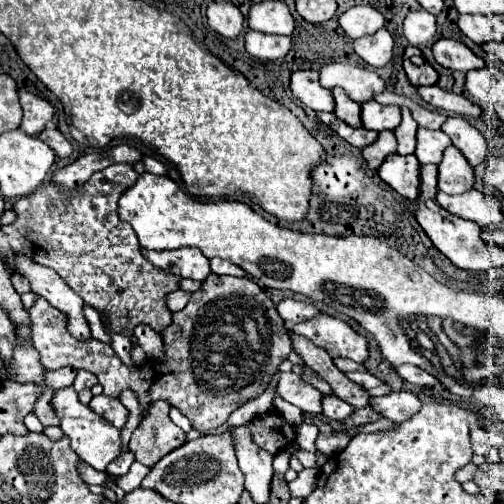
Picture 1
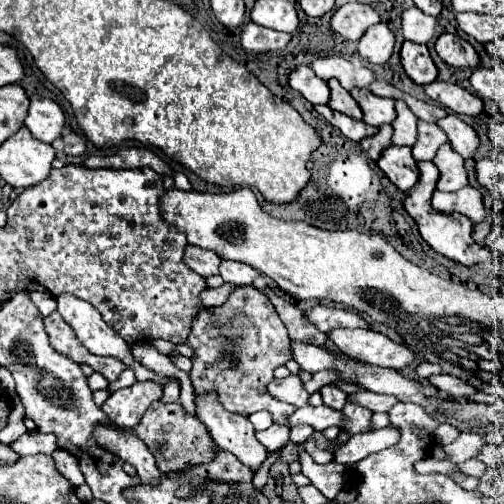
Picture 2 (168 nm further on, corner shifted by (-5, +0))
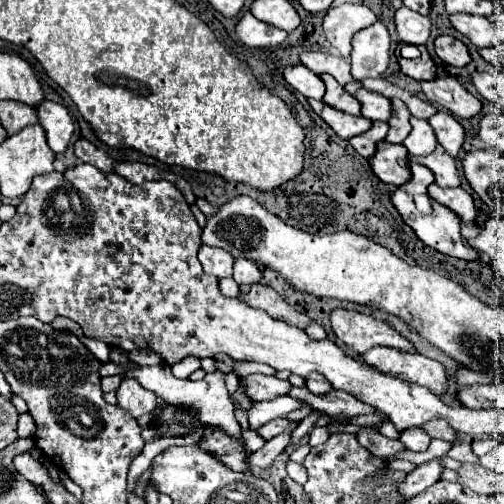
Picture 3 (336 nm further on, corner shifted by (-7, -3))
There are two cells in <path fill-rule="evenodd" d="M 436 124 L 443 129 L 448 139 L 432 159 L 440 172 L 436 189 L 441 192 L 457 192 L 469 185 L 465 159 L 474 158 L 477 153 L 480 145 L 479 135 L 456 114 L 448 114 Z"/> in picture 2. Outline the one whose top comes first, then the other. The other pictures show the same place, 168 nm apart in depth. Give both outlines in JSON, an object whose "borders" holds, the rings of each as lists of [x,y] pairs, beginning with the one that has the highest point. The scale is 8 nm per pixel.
{"borders":[[[[448,114],[436,124],[445,132],[452,150],[459,153],[463,159],[474,158],[479,149],[480,139],[473,127],[456,114]]],[[[449,141],[440,146],[432,161],[440,172],[436,185],[437,190],[457,192],[457,190],[462,190],[464,186],[469,185],[467,170],[465,170],[465,159],[455,150],[452,150]]]]}

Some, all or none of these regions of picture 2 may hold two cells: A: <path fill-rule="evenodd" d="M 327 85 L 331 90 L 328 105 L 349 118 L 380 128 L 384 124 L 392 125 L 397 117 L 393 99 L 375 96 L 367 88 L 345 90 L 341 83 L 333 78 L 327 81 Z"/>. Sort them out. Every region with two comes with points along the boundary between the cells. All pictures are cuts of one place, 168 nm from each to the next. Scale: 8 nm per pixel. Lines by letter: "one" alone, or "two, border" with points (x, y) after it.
A: two, border (350, 91), (350, 95), (362, 111), (362, 120)

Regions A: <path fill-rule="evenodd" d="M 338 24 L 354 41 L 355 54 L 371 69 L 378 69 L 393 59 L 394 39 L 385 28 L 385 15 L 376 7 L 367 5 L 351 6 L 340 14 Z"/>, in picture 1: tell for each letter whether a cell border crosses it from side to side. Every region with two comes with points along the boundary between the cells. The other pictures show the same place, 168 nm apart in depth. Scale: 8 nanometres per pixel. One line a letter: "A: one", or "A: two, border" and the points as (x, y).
A: two, border (384, 28), (382, 27), (373, 33), (362, 35), (353, 40)

